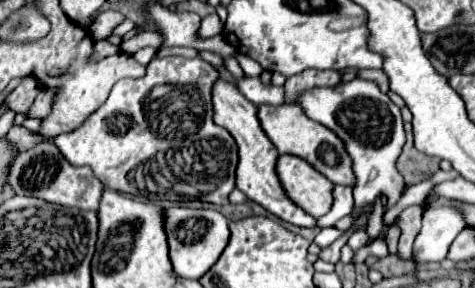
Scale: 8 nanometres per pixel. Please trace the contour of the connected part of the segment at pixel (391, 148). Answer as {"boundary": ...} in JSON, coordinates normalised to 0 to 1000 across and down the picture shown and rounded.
{"boundary":[[[745,271],[737,285],[716,285],[703,306],[665,306],[648,313],[632,340],[632,368],[644,403],[703,451],[728,500],[728,521],[745,563],[749,646],[745,646],[745,715],[762,722],[783,708],[800,667],[808,667],[817,698],[813,726],[834,708],[855,653],[846,604],[834,590],[829,563],[846,528],[855,493],[842,375],[808,326],[792,285]]]}

